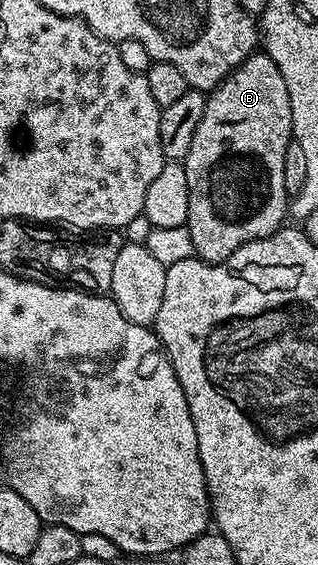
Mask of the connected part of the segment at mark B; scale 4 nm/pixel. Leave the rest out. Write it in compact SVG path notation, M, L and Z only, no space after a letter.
M264 52L250 54L243 64L239 64L227 77L211 91L208 91L205 107L203 108L203 120L199 120L199 128L195 128L195 140L191 140L191 148L183 159L183 165L187 172L187 189L191 192L191 208L187 208L186 228L189 229L189 239L193 245L193 252L202 262L222 262L227 260L243 244L253 242L256 238L266 238L274 234L276 230L282 229L281 222L291 210L291 196L283 184L283 156L287 156L287 148L290 142L294 141L293 121L291 120L291 100L287 96L287 84L283 84L283 72L271 60L271 56Z

